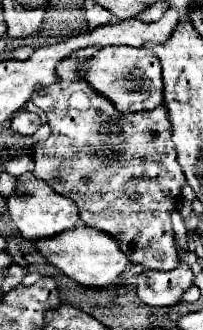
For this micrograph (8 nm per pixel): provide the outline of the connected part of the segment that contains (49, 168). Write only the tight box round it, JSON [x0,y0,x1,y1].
[31,47,187,269]

